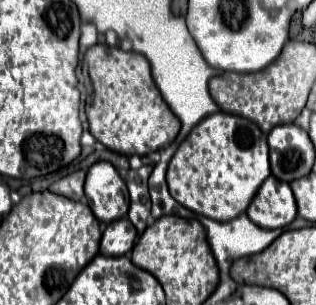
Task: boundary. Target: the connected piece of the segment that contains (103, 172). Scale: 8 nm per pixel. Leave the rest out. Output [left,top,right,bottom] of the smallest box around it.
[85,161,127,223]

